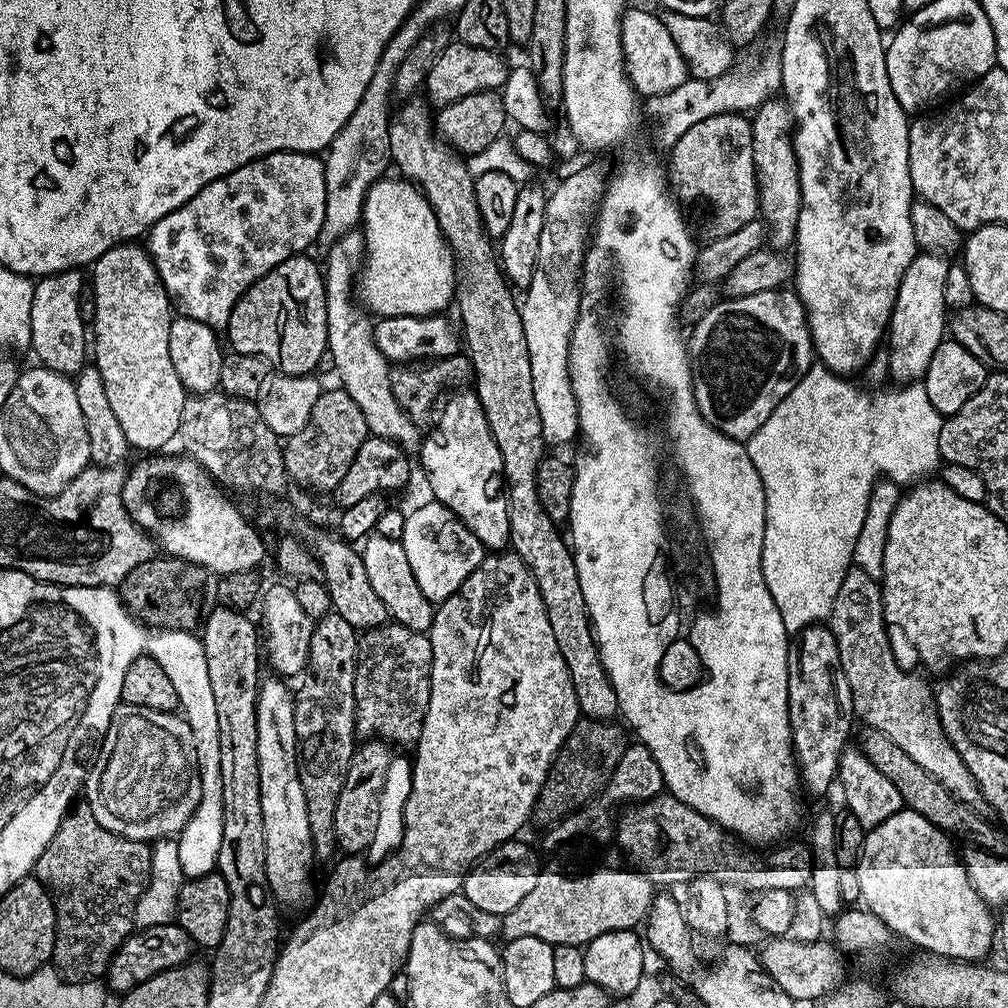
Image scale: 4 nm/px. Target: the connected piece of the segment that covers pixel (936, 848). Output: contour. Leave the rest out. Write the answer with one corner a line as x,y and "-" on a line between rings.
905,810
894,814
890,818
883,820
877,828
867,829
864,845
860,851
860,858
854,865
854,879
862,885
862,894
859,899
862,901
863,907
867,911
873,912
879,920
888,928
889,933
901,936
904,940
909,940
912,944
917,944
920,950
933,956
943,956
950,960
962,960
965,962
983,961
983,956
988,951
993,951
994,937
997,935
998,928
994,923
994,916
991,916
989,905
985,904
984,899
974,890
974,886
970,882
970,878
966,874
964,865
958,852
952,849
952,841
948,833
943,832
940,828
935,828
926,818
922,818
922,814

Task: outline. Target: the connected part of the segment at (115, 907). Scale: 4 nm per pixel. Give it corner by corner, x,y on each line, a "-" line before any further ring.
88,822
80,836
64,835
57,834
50,846
42,850
42,858
38,858
34,869
35,879
52,895
56,911
56,937
51,963
69,982
96,980
107,973
113,954
134,931
136,903
148,885
152,869
152,850
145,841
116,836
95,822

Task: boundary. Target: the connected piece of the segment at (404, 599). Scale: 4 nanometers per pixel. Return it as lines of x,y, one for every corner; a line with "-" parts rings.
371,533
360,548
363,565
370,586
377,591
387,615
398,624
415,632
427,633
432,628
435,605
424,596
418,581
410,568
408,557
400,540
386,538
384,535

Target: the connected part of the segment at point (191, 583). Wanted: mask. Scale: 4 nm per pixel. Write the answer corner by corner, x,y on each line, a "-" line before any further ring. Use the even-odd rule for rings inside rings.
160,554
142,562
142,566
134,566
119,584
118,591
124,607
141,624
157,630
169,628
186,632
205,619
208,600
216,600
216,581
217,577
206,566

